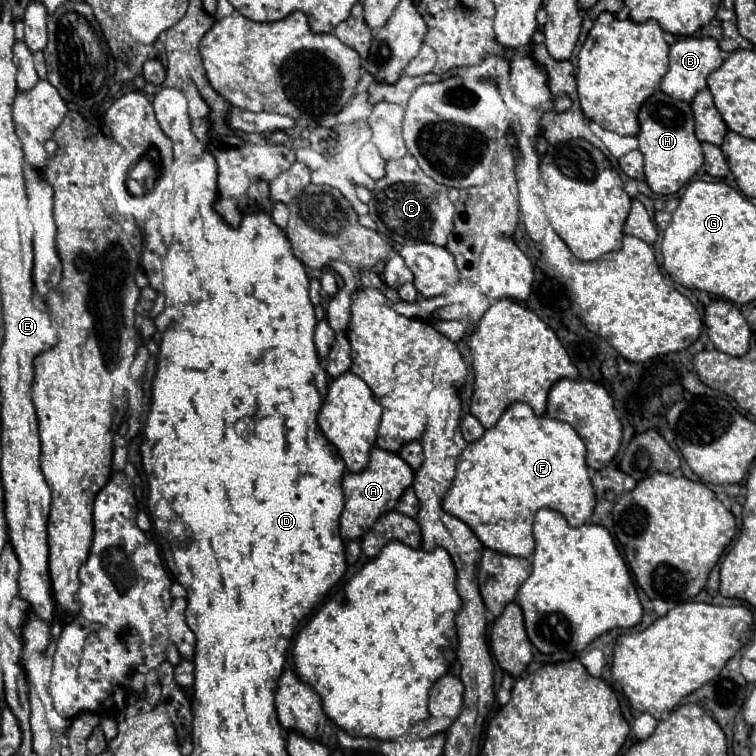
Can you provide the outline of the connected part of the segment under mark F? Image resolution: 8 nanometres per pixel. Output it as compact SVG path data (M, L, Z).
M516 402L502 414L494 428L466 446L458 460L456 480L444 496L442 508L466 522L484 546L502 554L530 558L534 554L532 522L536 510L548 506L550 510L562 512L570 526L590 520L594 510L594 488L588 472L584 442L570 424L548 416L536 416L528 404Z

